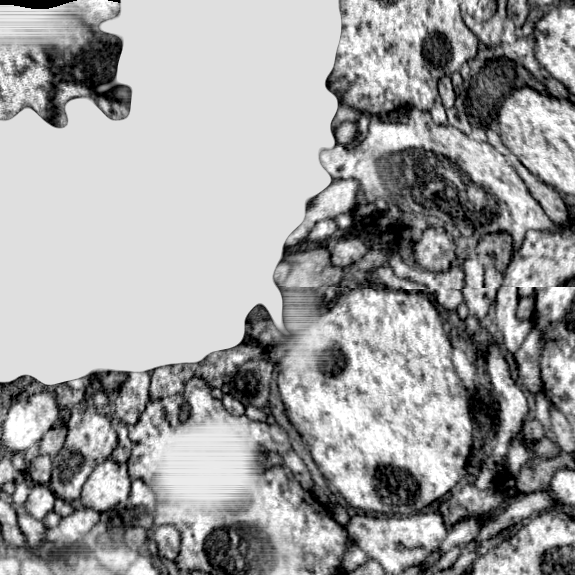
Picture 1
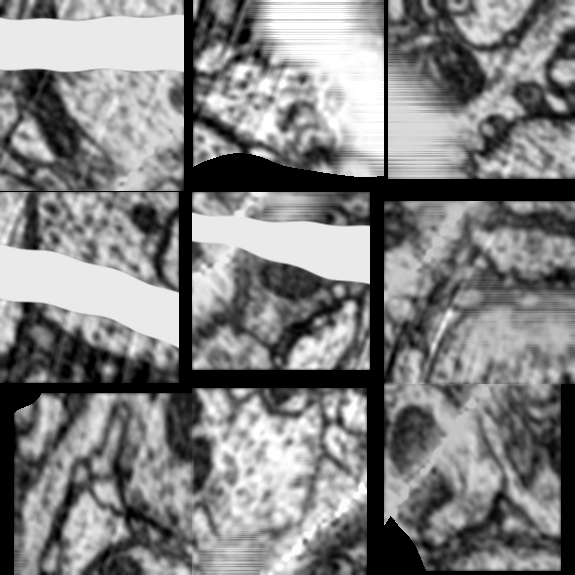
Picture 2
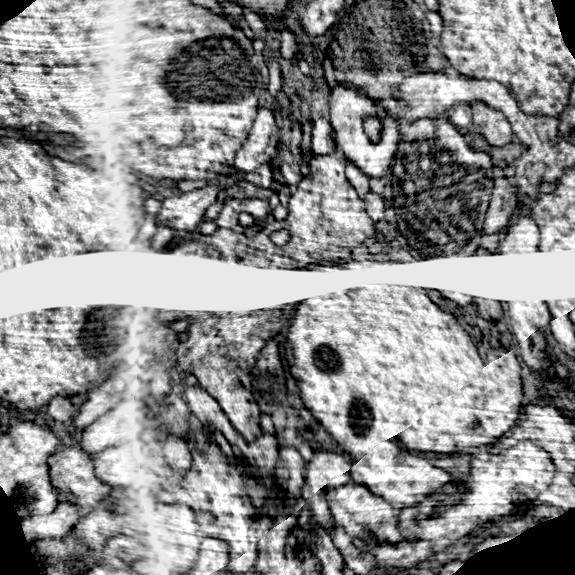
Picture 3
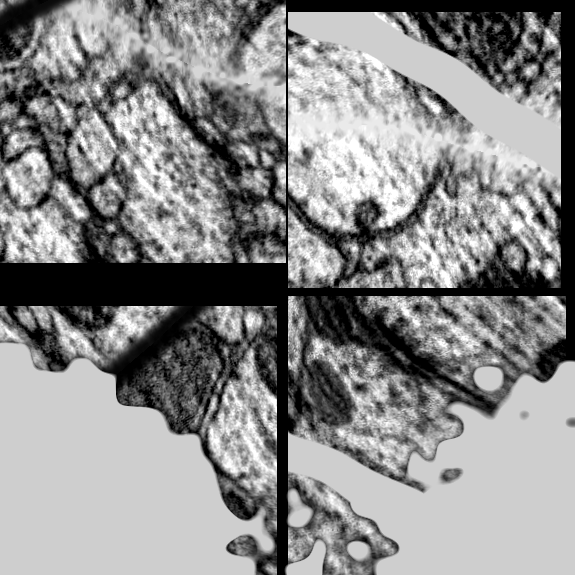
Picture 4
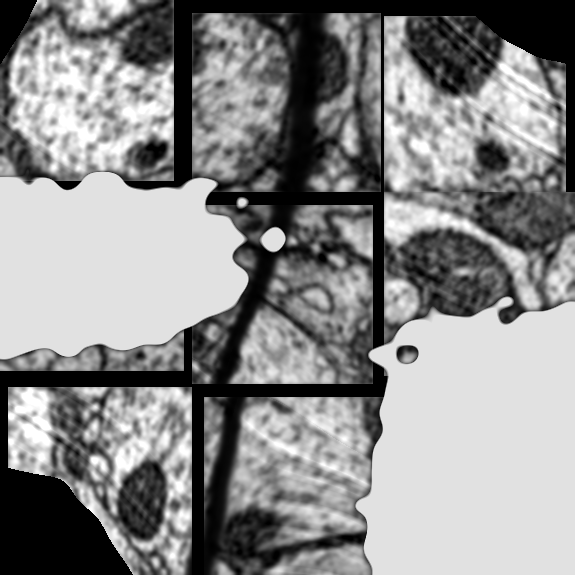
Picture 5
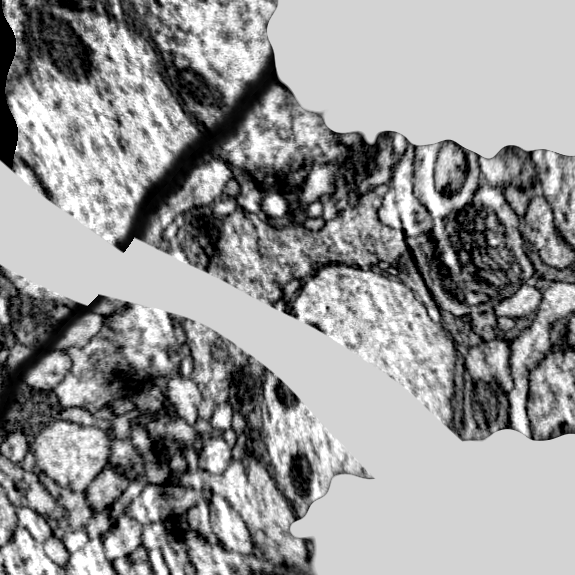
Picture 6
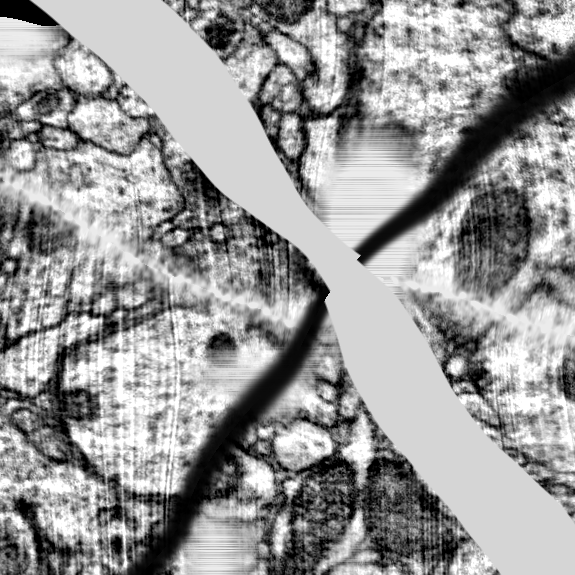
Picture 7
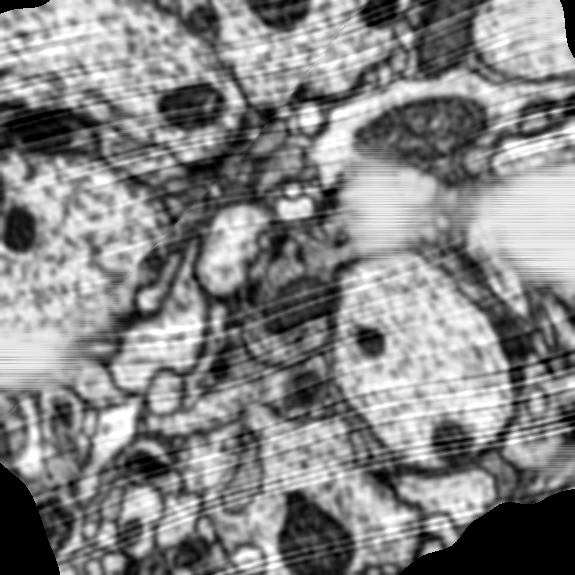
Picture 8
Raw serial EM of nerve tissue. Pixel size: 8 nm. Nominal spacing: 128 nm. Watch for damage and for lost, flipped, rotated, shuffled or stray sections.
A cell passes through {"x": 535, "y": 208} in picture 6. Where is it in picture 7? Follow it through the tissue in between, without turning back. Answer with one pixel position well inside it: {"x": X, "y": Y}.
{"x": 257, "y": 574}

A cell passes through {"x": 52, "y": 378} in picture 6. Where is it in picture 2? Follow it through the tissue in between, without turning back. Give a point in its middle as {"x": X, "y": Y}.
{"x": 401, "y": 310}

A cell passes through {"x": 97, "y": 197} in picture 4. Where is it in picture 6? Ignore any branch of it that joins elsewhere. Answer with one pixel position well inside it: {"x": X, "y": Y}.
{"x": 111, "y": 485}

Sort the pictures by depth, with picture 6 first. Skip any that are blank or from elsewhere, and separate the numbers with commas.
6, 3, 4, 7, 5, 8, 1, 2

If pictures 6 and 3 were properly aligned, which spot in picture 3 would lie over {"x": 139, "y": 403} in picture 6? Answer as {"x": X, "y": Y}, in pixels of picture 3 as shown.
{"x": 194, "y": 449}

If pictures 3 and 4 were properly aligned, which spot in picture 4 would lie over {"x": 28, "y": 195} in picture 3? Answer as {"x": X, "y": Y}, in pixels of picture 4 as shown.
{"x": 380, "y": 422}

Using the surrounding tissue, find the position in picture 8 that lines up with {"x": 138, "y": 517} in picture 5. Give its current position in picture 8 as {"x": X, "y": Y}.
{"x": 320, "y": 553}

